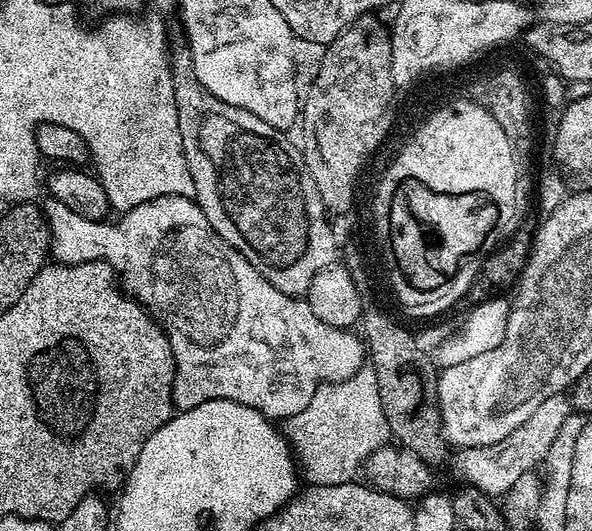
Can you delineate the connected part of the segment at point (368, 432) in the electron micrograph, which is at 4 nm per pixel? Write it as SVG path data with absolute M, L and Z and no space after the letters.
M360 366L353 371L350 378L338 381L337 384L322 384L314 394L314 398L310 398L306 410L298 410L298 414L283 421L282 431L292 446L299 471L303 479L304 476L308 479L309 485L338 486L353 483L369 454L385 447L390 440L386 414L382 410L382 398L378 398L376 372L370 366Z

